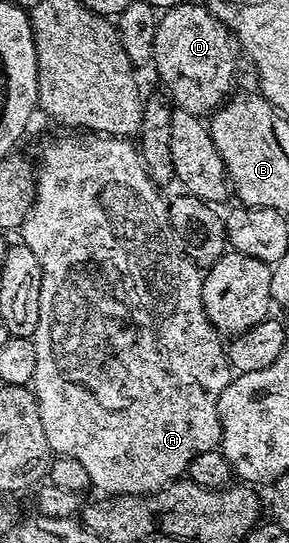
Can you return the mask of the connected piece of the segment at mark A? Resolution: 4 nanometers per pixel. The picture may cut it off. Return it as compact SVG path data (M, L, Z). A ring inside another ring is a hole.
M64 133L68 135L60 135L57 139L52 139L40 151L40 163L35 168L36 173L36 200L32 202L30 213L24 219L24 226L19 228L19 238L30 249L30 253L34 253L34 257L38 257L38 265L42 273L42 289L38 297L38 329L32 334L31 341L34 345L34 353L38 353L38 361L34 365L34 377L31 381L31 388L36 395L38 401L38 413L42 417L42 429L46 429L46 441L48 448L51 449L57 456L65 455L66 457L74 457L74 461L80 462L86 473L90 473L90 481L95 490L100 490L108 497L117 495L153 495L154 492L160 491L164 487L169 487L171 483L175 483L178 479L185 478L186 472L190 464L196 457L207 451L215 451L220 446L220 414L218 413L218 399L222 397L222 391L226 389L226 385L234 378L234 372L228 365L228 352L225 344L222 342L222 336L216 327L206 317L206 309L202 305L202 285L204 284L204 275L201 268L197 267L195 261L190 258L182 249L182 245L178 241L178 237L174 233L174 229L170 225L170 217L168 216L168 203L166 199L160 196L161 188L152 182L152 178L148 176L148 171L144 167L144 162L140 159L140 152L135 142L129 141L124 137L114 135L102 135L99 133Z

